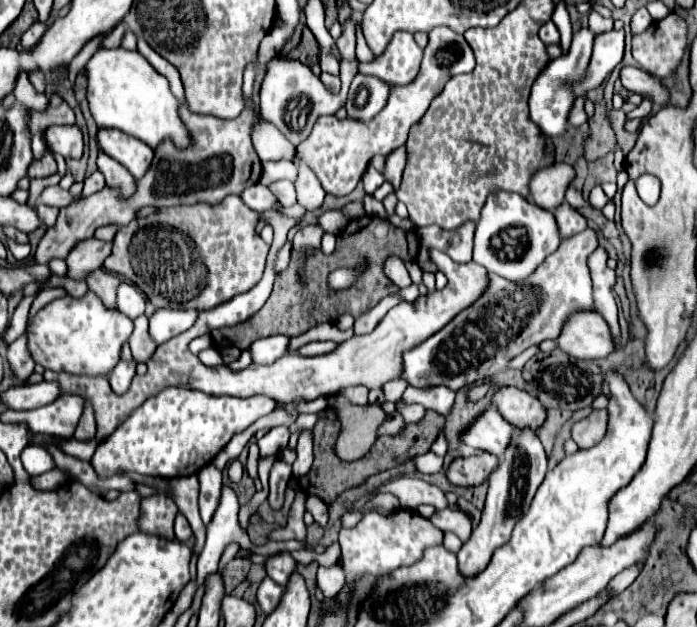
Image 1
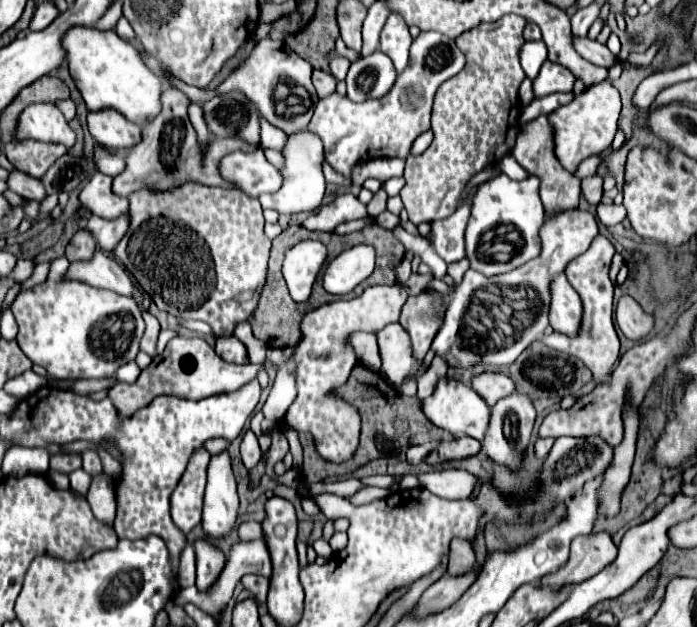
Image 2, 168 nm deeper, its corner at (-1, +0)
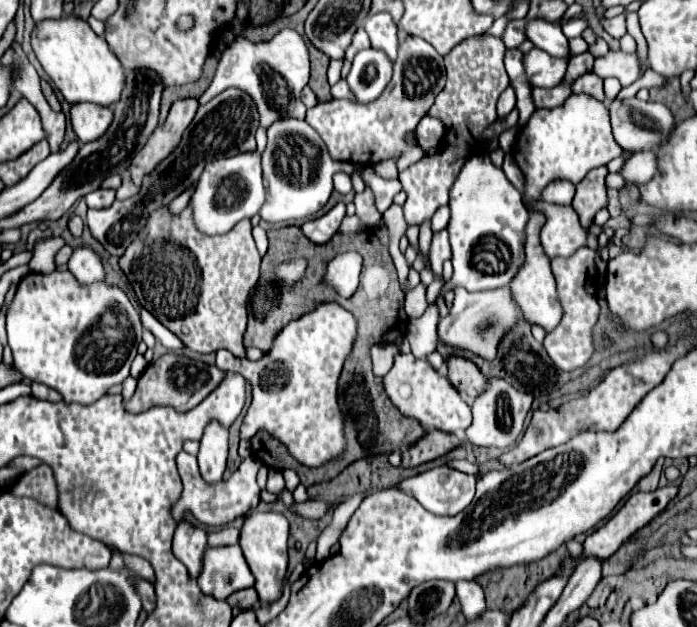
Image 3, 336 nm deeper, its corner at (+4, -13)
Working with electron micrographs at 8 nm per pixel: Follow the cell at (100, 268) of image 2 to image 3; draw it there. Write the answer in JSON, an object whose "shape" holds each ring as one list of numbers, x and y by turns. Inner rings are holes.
{"shape":[[76,248,74,256,68,260,68,270,82,286,90,286,92,282,106,280,104,264,90,248]]}

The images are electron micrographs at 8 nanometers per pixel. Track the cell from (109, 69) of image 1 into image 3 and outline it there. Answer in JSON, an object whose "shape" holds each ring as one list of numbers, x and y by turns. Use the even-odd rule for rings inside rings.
{"shape":[[72,16,38,22,32,32,32,48,46,74,70,104,92,102,110,108,122,98,122,90,126,86,124,68,106,40,100,38,84,20]]}

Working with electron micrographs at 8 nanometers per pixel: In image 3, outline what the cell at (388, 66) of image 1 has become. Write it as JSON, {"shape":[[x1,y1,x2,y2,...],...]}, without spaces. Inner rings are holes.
{"shape":[[382,12,382,14,370,16,364,28,372,40,372,48,382,50,390,58,390,62,394,62,398,52,398,28,390,14]]}

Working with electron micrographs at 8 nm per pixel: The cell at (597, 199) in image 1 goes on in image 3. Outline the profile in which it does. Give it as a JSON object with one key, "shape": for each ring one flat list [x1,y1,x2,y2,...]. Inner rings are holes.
{"shape":[[600,166,596,170,590,170,588,176,576,186,572,208,578,212,584,228,588,228,594,220,594,214,606,206,606,188,604,188,606,174,608,174,606,166]]}

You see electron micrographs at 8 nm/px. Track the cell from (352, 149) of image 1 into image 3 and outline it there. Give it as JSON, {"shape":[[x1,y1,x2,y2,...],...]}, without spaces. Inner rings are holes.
{"shape":[[408,36,404,44,398,48,398,60,394,64,394,78,386,92,374,104,356,104,350,100,330,100,322,102,306,112,308,124,320,134,328,152,334,160,352,162,360,166,378,164,390,158,396,158,398,170,408,168,418,162,424,152,408,144,408,134,412,134,418,122,434,104,438,92,444,90,446,70,442,56,422,38]]}

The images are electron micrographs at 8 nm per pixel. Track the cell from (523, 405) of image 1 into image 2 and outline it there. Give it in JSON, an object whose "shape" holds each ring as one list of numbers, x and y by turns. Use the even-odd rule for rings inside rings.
{"shape":[[481,373,471,379,471,387,485,399,487,405,497,403,497,399,515,391,513,381,503,373]]}

